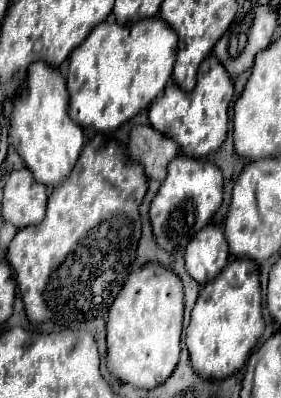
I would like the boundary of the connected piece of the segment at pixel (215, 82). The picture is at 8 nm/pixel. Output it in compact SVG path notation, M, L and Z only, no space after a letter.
M207 56L197 74L197 86L191 92L183 92L179 86L169 86L165 92L151 104L149 122L151 126L167 138L175 138L185 156L205 158L209 152L215 152L227 136L229 128L229 104L233 98L233 82L221 62L215 56Z

